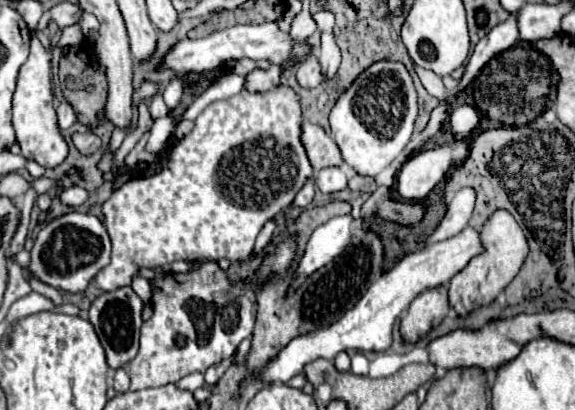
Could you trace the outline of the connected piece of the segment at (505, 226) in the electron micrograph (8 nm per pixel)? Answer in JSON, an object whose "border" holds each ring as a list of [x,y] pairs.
{"border":[[[503,210],[495,212],[485,222],[481,232],[483,232],[483,246],[487,248],[487,252],[483,252],[483,256],[477,256],[475,260],[471,260],[471,264],[467,264],[467,268],[463,272],[459,272],[459,276],[455,276],[449,284],[449,306],[461,318],[469,316],[469,312],[473,312],[481,306],[489,306],[501,294],[501,290],[505,290],[509,286],[509,282],[519,274],[519,270],[529,254],[525,232],[519,228],[519,224],[515,222],[515,218],[509,212],[503,212]]]}

